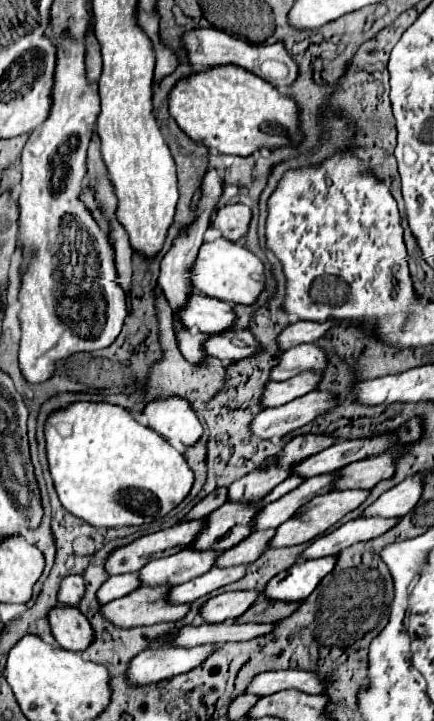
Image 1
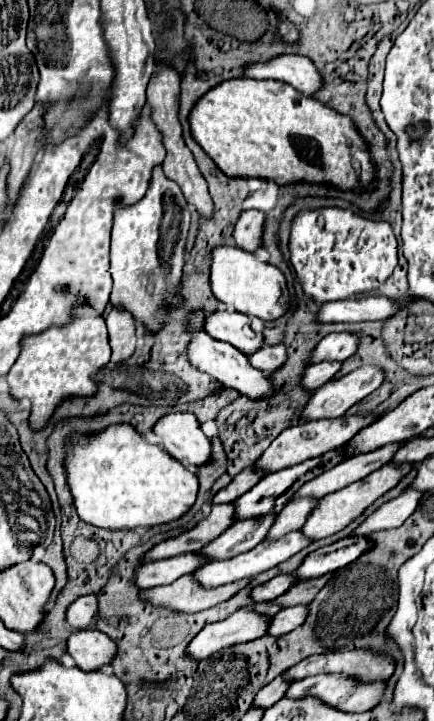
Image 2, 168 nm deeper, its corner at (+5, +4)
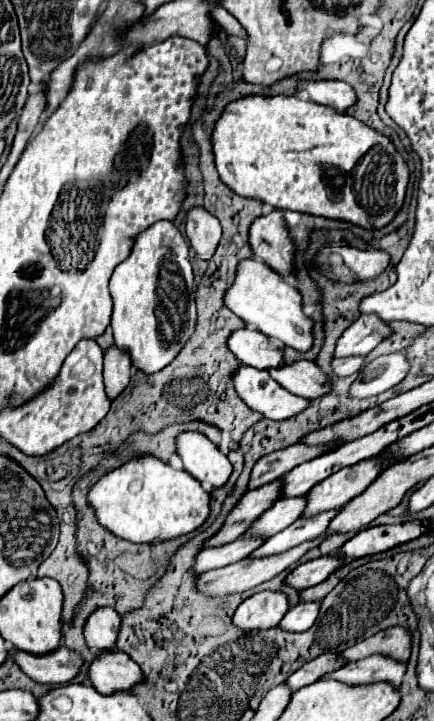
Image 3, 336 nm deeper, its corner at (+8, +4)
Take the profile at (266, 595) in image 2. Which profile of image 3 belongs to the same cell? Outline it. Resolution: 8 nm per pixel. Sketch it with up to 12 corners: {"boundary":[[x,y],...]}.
{"boundary":[[338,555],[302,563],[286,577],[286,585],[308,589],[326,581],[344,565]]}

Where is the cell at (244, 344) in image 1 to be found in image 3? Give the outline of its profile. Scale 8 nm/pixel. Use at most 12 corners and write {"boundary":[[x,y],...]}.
{"boundary":[[310,361],[270,369],[290,393],[318,399],[330,377]]}

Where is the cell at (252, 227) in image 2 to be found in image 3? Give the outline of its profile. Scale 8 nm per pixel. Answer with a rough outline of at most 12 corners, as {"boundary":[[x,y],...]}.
{"boundary":[[282,211],[250,227],[254,257],[294,275],[294,243]]}

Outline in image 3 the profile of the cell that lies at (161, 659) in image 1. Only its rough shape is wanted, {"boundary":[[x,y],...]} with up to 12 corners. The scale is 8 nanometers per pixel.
{"boundary":[[262,591],[234,613],[234,625],[276,627],[290,609],[288,595]]}

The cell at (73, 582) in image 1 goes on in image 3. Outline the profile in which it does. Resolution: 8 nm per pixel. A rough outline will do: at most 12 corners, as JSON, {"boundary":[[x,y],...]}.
{"boundary":[[96,609],[84,627],[94,653],[116,649],[120,615]]}

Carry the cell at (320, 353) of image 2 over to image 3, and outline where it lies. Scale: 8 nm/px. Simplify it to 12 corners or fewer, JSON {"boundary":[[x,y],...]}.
{"boundary":[[360,315],[338,339],[336,357],[368,355],[392,335],[378,315]]}

